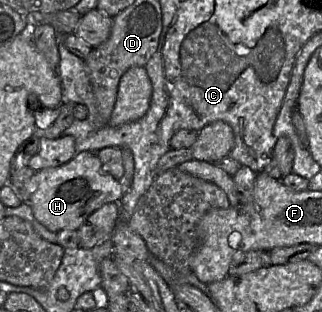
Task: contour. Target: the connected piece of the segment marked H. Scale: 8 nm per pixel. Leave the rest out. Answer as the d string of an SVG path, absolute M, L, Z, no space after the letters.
M79 152L67 163L36 171L33 182L36 190L27 204L32 208L34 217L51 232L78 230L87 217L105 203L118 203L124 192L122 180L117 180L103 170L96 153Z

